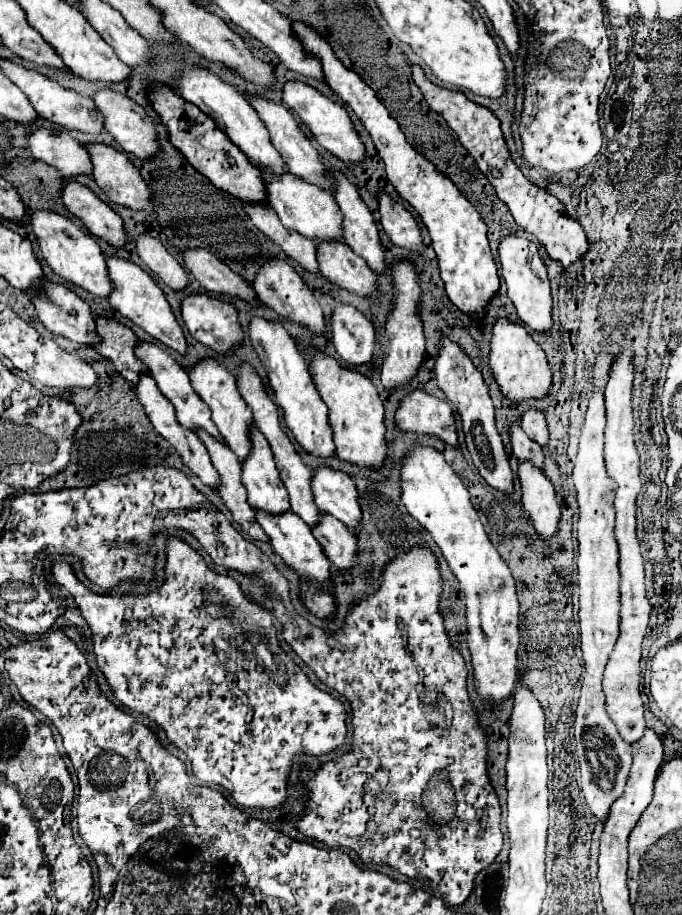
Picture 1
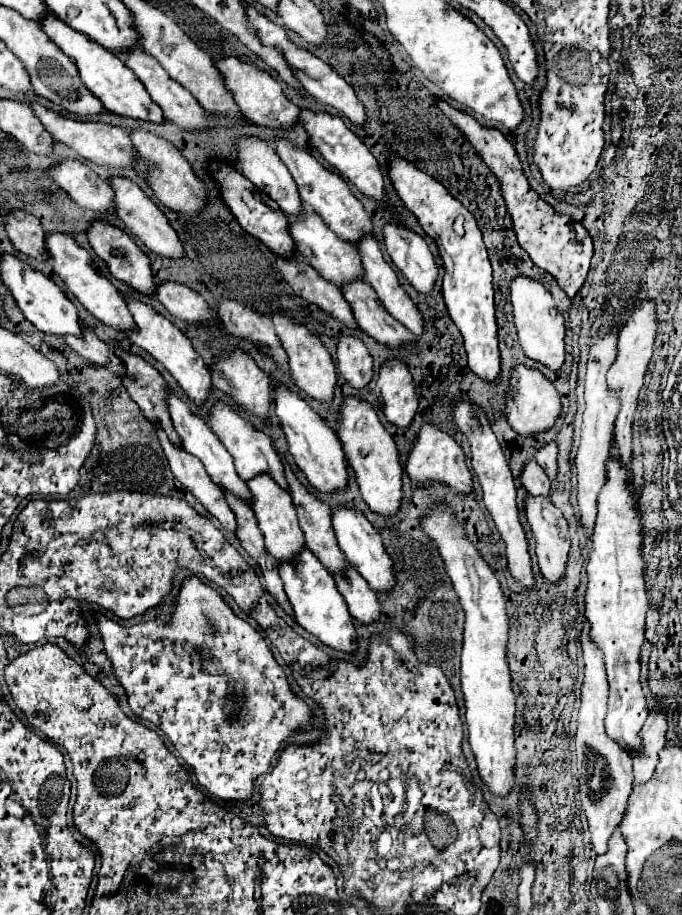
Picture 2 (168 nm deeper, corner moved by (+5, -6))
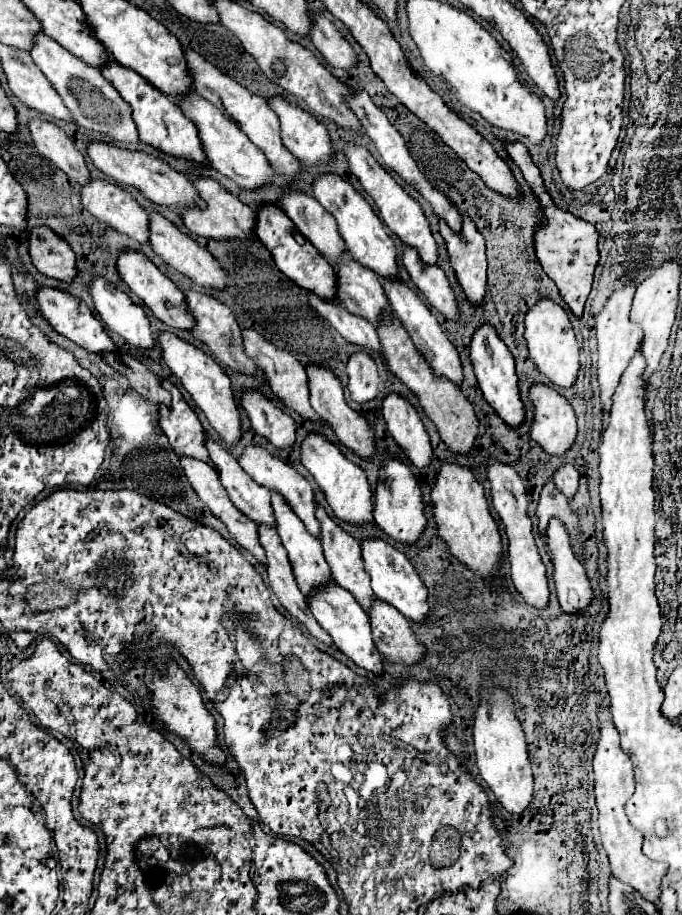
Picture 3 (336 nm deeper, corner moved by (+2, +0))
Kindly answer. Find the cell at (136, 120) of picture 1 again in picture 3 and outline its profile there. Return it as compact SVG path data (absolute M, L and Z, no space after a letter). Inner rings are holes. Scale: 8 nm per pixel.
M187 175L191 185L197 189L199 197L207 203L205 209L201 207L183 207L181 219L185 227L201 237L211 239L249 239L253 235L253 223L255 223L255 211L247 205L243 205L237 197L233 197L225 187L221 187L219 181L205 175Z

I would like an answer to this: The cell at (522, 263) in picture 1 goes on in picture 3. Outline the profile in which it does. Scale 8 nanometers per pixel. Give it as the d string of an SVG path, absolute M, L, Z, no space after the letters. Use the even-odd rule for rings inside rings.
M541 297L535 305L529 307L525 315L525 339L529 347L529 357L537 365L537 369L557 387L571 387L579 369L579 347L565 309L555 301Z

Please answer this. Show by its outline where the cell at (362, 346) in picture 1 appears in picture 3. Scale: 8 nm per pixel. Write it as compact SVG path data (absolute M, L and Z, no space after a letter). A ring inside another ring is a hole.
M357 351L349 357L347 363L347 375L349 375L349 391L353 401L369 401L377 397L377 385L379 385L379 375L377 375L377 365L371 359L369 353Z

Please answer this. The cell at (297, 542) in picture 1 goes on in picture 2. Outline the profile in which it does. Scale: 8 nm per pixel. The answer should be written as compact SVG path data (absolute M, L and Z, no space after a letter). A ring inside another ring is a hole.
M304 549L296 563L280 563L280 577L284 581L284 591L292 603L296 621L314 637L318 637L324 645L344 651L344 653L356 653L356 629L352 615L348 613L344 597L338 593L334 577L324 569L320 561L314 561L314 555L310 549Z

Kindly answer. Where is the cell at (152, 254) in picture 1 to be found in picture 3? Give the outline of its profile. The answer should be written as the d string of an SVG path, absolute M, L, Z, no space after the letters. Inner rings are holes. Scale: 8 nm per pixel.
M185 291L185 303L187 303L187 309L195 317L195 325L191 329L193 337L199 339L201 343L205 343L221 365L227 365L231 371L239 371L239 373L257 373L261 381L265 379L261 369L243 353L243 347L241 347L241 327L235 321L233 311L225 303L221 303L219 299L211 297L211 295L199 293L199 291Z

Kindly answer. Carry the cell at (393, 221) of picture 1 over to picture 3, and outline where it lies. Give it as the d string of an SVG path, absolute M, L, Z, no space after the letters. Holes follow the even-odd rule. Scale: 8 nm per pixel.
M403 245L403 265L409 271L417 289L427 297L427 301L441 311L445 317L457 317L457 301L447 283L447 277L439 265L429 265L421 261L419 253L413 247Z

